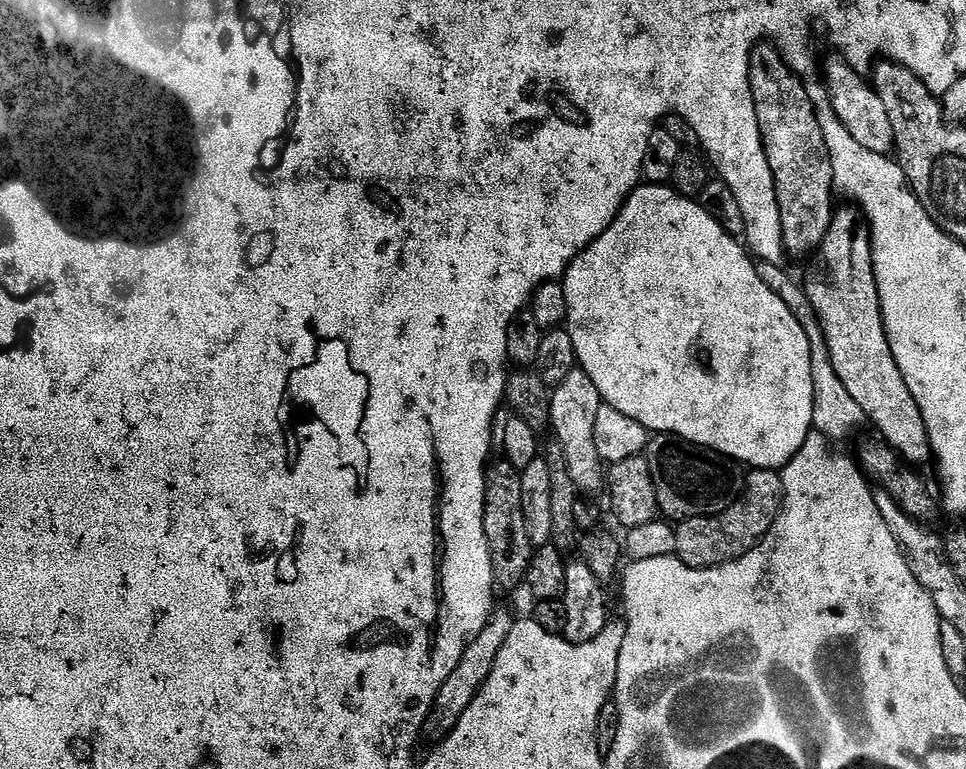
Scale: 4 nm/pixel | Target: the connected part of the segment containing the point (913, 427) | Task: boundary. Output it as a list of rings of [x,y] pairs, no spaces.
[[[837,207],[833,211],[830,230],[826,230],[826,238],[822,246],[816,249],[811,261],[812,273],[809,274],[808,280],[803,281],[804,290],[818,314],[832,365],[834,370],[838,370],[838,378],[842,378],[846,391],[854,397],[858,406],[862,406],[865,417],[881,432],[877,433],[884,443],[896,451],[901,461],[920,466],[916,464],[924,464],[927,460],[929,463],[933,459],[932,447],[922,410],[918,410],[918,402],[914,402],[910,386],[906,386],[906,378],[902,378],[902,370],[898,370],[898,362],[894,362],[894,354],[890,350],[890,342],[884,329],[884,315],[880,309],[880,295],[872,265],[872,230],[859,208],[847,207]]]

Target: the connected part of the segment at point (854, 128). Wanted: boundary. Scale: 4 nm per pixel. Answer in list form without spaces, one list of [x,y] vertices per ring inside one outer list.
[[[836,58],[828,64],[823,79],[826,81],[828,89],[828,99],[832,102],[832,109],[850,130],[854,142],[859,142],[861,146],[866,146],[866,150],[874,150],[874,154],[892,156],[898,144],[897,121],[890,118],[890,105],[885,102],[883,95],[871,87],[867,79],[864,80],[859,71],[851,68],[848,61],[843,58]]]

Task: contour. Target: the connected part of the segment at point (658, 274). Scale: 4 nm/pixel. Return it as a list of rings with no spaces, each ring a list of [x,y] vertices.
[[[644,182],[635,188],[612,225],[598,239],[590,242],[590,246],[586,246],[586,250],[582,250],[564,271],[562,283],[568,311],[566,330],[574,342],[577,365],[590,374],[605,405],[640,423],[649,433],[681,436],[692,444],[721,452],[749,469],[782,470],[792,461],[794,454],[802,450],[802,442],[806,442],[809,432],[813,431],[814,378],[810,374],[810,338],[806,338],[806,330],[802,330],[802,325],[780,296],[762,282],[756,264],[748,264],[750,253],[747,247],[725,232],[705,208],[694,206],[693,197],[684,196],[664,184]]]

